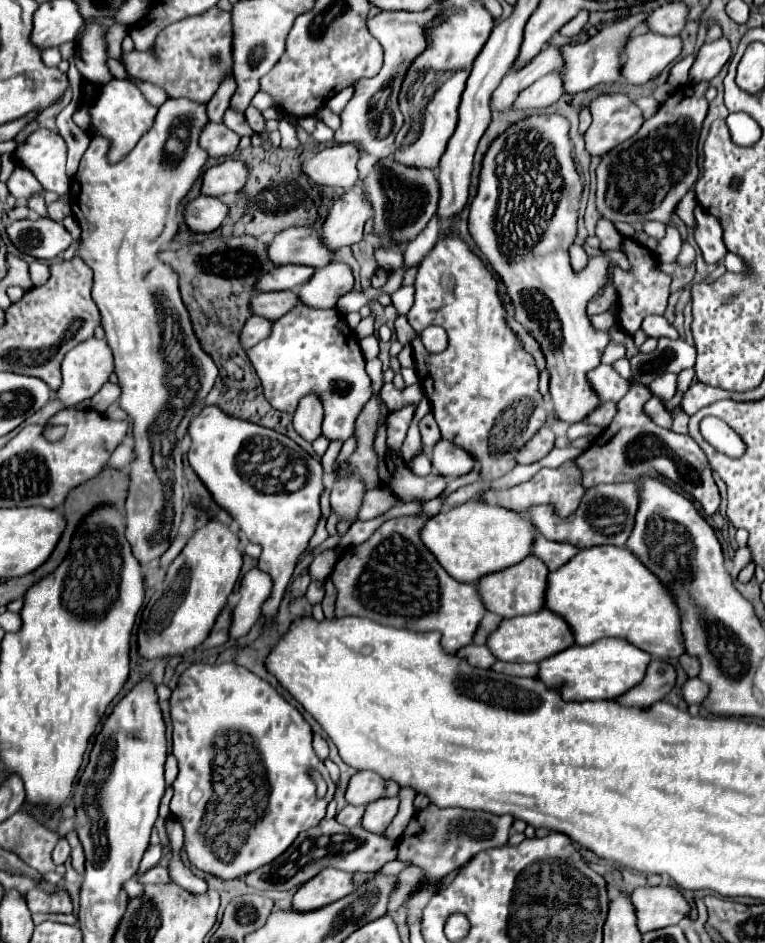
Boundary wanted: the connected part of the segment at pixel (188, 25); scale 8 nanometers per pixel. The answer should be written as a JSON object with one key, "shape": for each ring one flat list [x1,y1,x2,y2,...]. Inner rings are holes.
{"shape":[[213,6,201,16,183,18,163,28,155,40,155,56,147,52,123,52,121,64,127,74,161,86,169,98,209,102,221,78,231,72,231,14]]}

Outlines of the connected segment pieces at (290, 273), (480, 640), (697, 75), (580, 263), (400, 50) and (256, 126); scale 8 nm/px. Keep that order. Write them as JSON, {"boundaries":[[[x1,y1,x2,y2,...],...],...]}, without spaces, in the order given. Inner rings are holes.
{"boundaries":[[[287,264,287,266,277,266,271,272,263,274,263,278,257,278,255,290,259,292,297,292,307,278,311,278,313,268,309,266,299,266,299,264]],[[487,612,487,614,483,616,483,620,481,620,475,636,473,636,473,644,485,644,487,636,499,626,499,622,501,622,501,616,497,616,497,614,493,614,493,612]],[[725,38,711,44,703,44,691,66,689,82,711,82,721,72,729,56,731,56,731,48]],[[573,244,571,246,571,266,573,266,573,270,583,270,583,266,587,266,587,254,585,254,585,250,581,248,581,246,577,246,577,244]],[[439,6,423,12,383,10,367,22,369,32,381,42,385,50,385,62,377,76,361,78,355,84,355,96,341,112,341,128,335,132,337,144,357,144,363,152,375,156,389,156,393,152,395,136,403,126,403,114,399,110,397,96,411,62,427,48,427,26,439,18,439,14,443,14]],[[250,105,245,113,244,117,247,124,255,130,255,132,261,132,263,130,263,124,265,124,265,118,261,116,261,112,254,106]]]}

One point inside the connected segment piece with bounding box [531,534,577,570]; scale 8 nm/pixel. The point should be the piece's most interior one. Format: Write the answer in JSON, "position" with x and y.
{"position":[553,554]}

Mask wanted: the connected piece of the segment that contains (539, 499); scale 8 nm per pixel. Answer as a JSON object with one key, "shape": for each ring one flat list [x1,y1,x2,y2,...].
{"shape":[[567,460,561,468,551,470,551,468,541,468,531,480,517,484,513,488,503,488,495,492,495,502,497,506,509,508,517,514,525,514,531,506,539,506,539,504,549,504,553,506,555,514,561,518,571,516,577,506,579,506,579,498,583,498,583,494,587,492,587,488,583,486,583,474,579,472,579,466,575,464,575,460]]}

